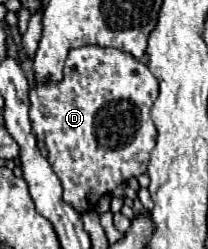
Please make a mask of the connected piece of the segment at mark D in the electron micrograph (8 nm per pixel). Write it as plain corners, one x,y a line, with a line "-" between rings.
93,45
69,51
61,83
53,83
53,87
33,87
29,91
33,135
45,143
49,165
63,185
63,199
77,211
85,213
95,209
101,195
111,195
129,177
147,173
149,155
157,141
157,129
151,119
151,107
157,95
157,79
141,61
123,51

